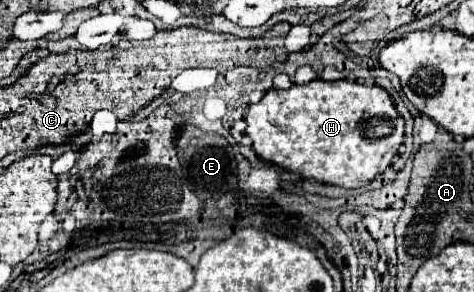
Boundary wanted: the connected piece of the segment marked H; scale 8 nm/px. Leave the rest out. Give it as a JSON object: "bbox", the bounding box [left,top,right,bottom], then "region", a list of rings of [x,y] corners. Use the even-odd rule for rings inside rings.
{"bbox":[244,79,404,187],"region":[[[314,79],[306,85],[292,85],[290,89],[286,91],[278,91],[278,89],[270,89],[264,93],[264,97],[256,103],[256,105],[250,105],[250,111],[248,115],[244,117],[246,119],[246,135],[252,139],[252,145],[254,145],[254,151],[256,155],[266,161],[266,163],[274,163],[286,171],[292,171],[300,177],[306,177],[306,179],[316,179],[320,183],[328,183],[328,185],[338,185],[338,187],[362,187],[362,185],[368,185],[370,181],[376,179],[376,175],[380,175],[392,161],[392,157],[396,155],[400,143],[402,143],[402,137],[404,137],[404,119],[398,115],[396,107],[394,107],[394,101],[390,97],[390,93],[378,85],[360,85],[360,83],[352,83],[352,81],[346,81],[346,79],[340,79],[340,81],[324,81],[324,79]]]}

